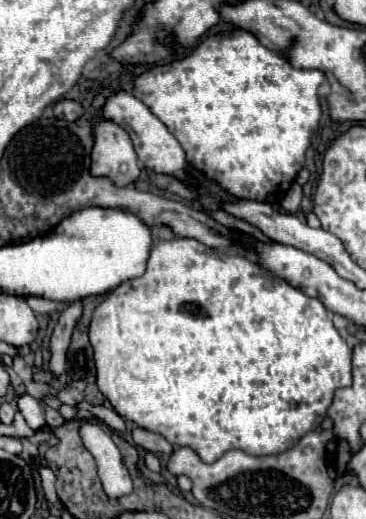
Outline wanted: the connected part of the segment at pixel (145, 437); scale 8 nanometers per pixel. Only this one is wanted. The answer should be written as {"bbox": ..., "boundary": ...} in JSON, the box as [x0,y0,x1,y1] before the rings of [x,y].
{"bbox":[133,427,173,455],"boundary":[[[135,427],[133,429],[133,441],[143,447],[145,451],[151,451],[151,453],[165,453],[169,455],[173,451],[173,445],[161,437],[159,433],[151,433],[147,429],[141,429],[141,427]]]}

